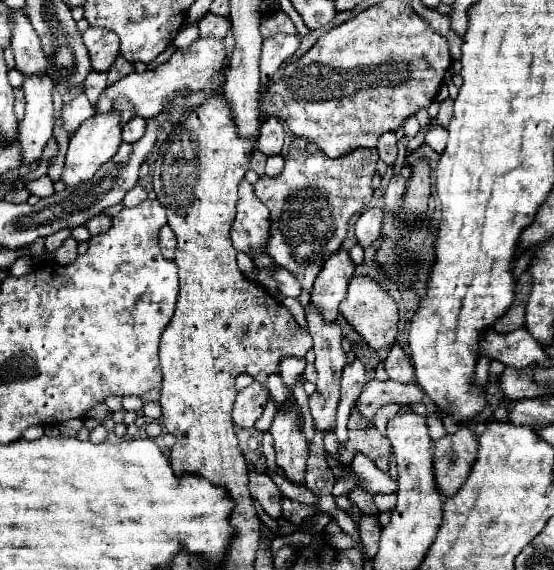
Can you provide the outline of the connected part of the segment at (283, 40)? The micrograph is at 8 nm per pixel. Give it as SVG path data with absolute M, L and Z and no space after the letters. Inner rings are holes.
M274 34L270 38L264 38L262 44L262 58L260 58L260 74L262 84L268 86L278 72L280 64L288 60L300 46L298 34Z

